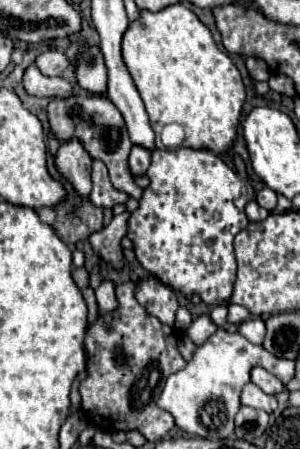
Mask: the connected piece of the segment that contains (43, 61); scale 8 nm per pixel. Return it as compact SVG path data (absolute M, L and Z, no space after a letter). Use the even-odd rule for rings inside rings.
M49 50L49 52L39 54L35 64L45 76L61 76L65 72L65 68L69 66L69 58L65 56L65 52Z

